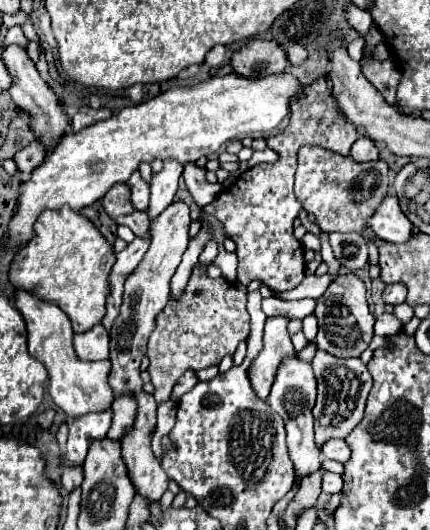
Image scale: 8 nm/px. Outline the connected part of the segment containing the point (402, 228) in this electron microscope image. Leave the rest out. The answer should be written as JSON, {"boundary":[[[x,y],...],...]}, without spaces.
{"boundary":[[[386,196],[384,202],[378,206],[376,214],[368,220],[374,234],[386,242],[408,242],[414,234],[412,222],[404,218],[394,196]]]}

